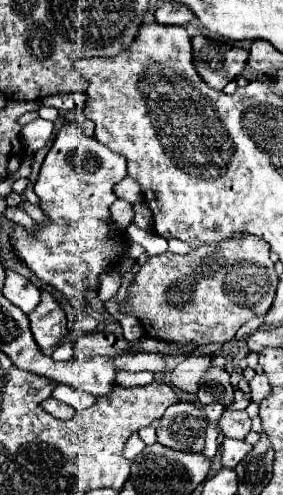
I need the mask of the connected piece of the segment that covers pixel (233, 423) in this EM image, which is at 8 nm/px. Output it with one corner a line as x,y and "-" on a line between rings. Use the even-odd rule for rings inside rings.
224,410
218,420
218,428
226,438
244,440
244,436
250,432
250,416
244,410

